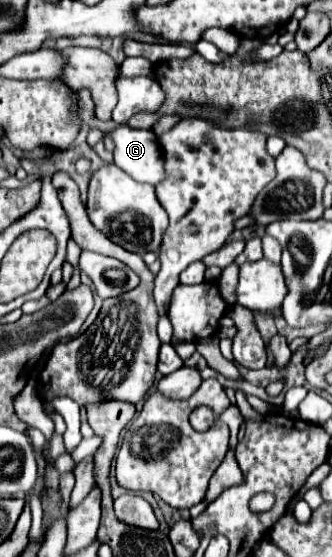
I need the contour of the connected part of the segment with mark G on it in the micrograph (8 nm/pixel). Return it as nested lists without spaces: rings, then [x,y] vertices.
[[[123,124],[109,134],[115,140],[115,166],[137,182],[151,186],[167,178],[163,152],[153,130],[135,130]]]

